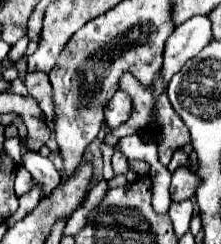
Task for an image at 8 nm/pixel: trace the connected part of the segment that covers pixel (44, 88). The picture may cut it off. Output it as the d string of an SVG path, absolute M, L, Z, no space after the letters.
M33 72L27 74L25 78L25 86L29 90L29 94L39 102L39 106L45 110L45 118L47 122L53 122L55 108L53 108L53 92L51 92L51 84L49 84L49 76L45 72Z

